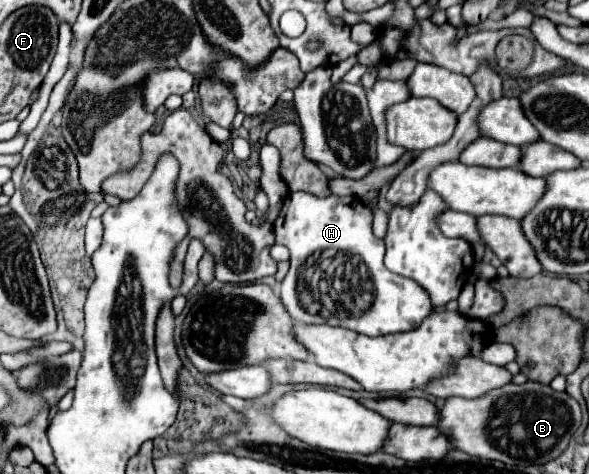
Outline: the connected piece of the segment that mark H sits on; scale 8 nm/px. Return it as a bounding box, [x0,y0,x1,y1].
[273,192,433,336]

